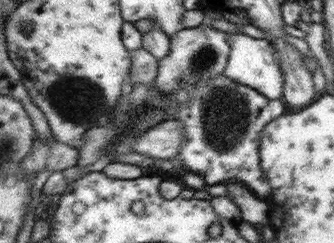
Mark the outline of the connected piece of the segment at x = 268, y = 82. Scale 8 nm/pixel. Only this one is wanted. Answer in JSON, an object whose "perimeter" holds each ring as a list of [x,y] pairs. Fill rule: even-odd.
{"perimeter":[[[228,34],[230,56],[224,69],[225,75],[233,81],[247,85],[271,100],[283,100],[285,77],[281,69],[282,57],[271,42],[266,39],[251,38],[245,34]]]}

